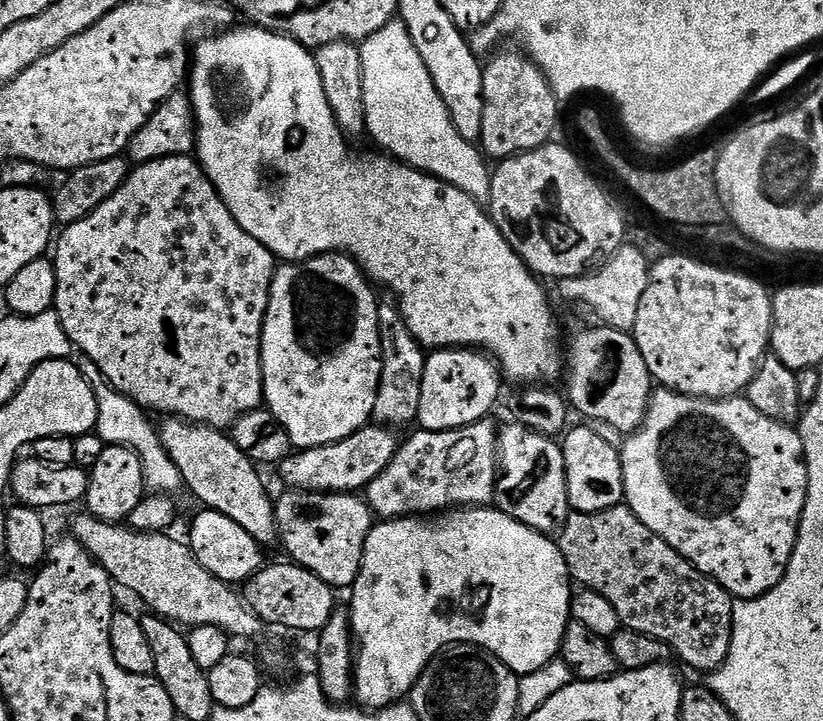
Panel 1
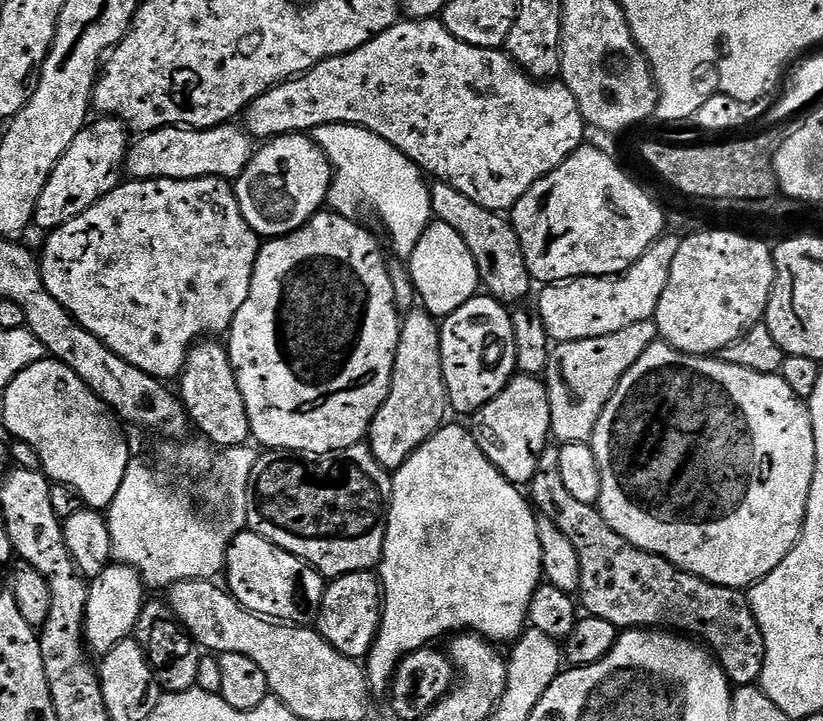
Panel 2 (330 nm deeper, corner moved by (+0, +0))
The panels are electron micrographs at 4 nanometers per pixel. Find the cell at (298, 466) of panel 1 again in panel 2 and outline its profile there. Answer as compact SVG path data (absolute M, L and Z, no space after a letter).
M413 310L403 317L400 325L400 341L394 358L394 370L392 371L392 385L388 391L386 402L378 410L378 414L372 419L368 427L366 443L372 450L372 456L382 467L389 470L401 468L424 443L434 435L445 423L449 415L450 405L448 391L442 374L442 354L440 353L440 324L437 317L423 310Z

